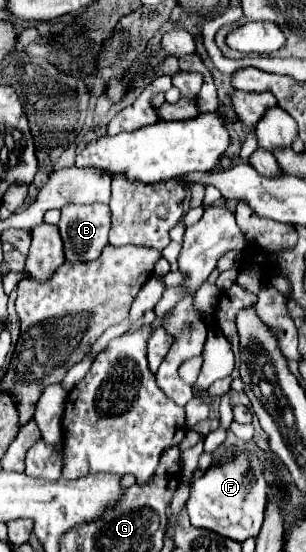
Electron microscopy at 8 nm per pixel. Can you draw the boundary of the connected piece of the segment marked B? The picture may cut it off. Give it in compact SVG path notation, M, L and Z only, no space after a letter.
M66 205L58 227L68 261L94 261L108 245L108 205Z

